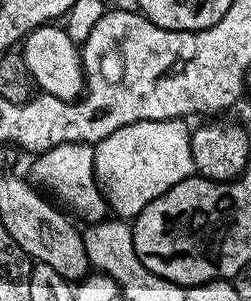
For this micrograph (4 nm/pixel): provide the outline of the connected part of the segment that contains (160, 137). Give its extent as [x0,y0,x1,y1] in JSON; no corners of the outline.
[95,119,195,220]

